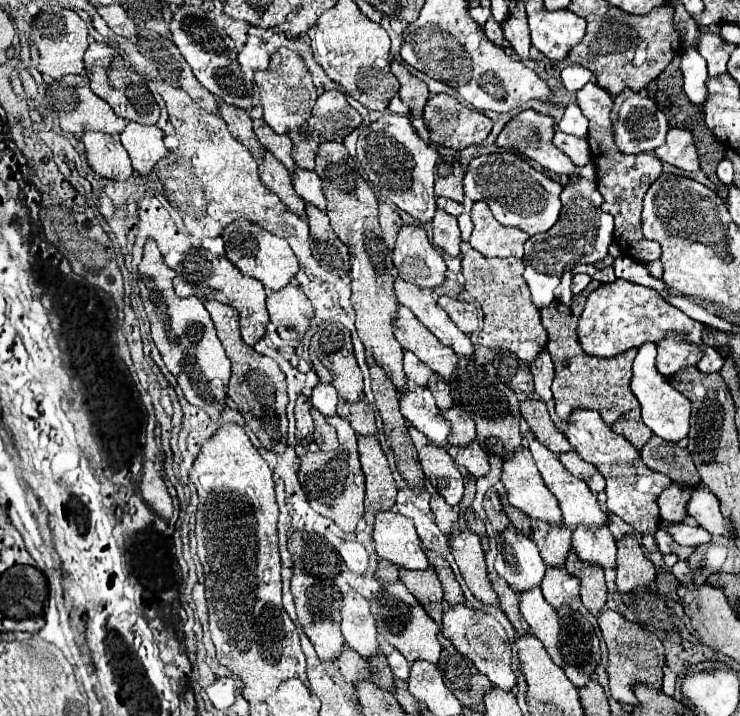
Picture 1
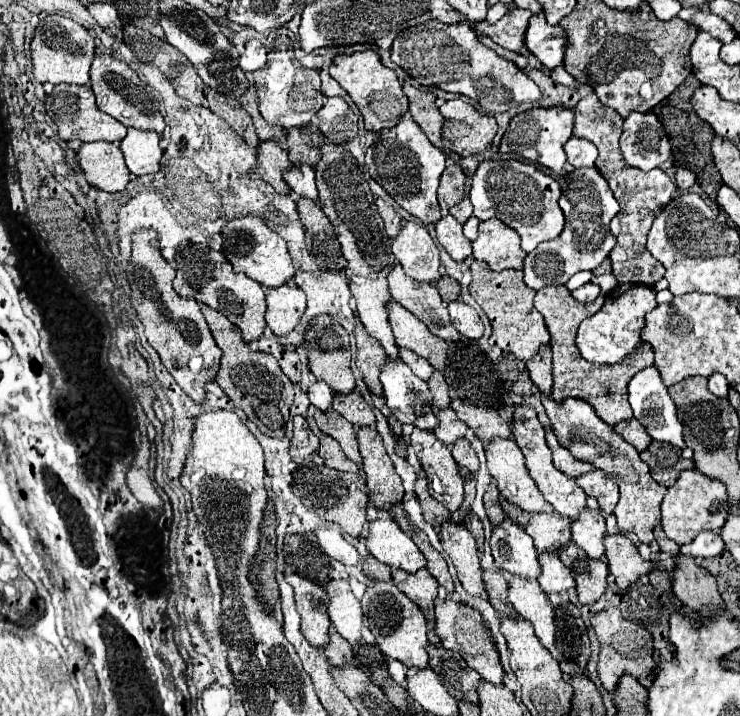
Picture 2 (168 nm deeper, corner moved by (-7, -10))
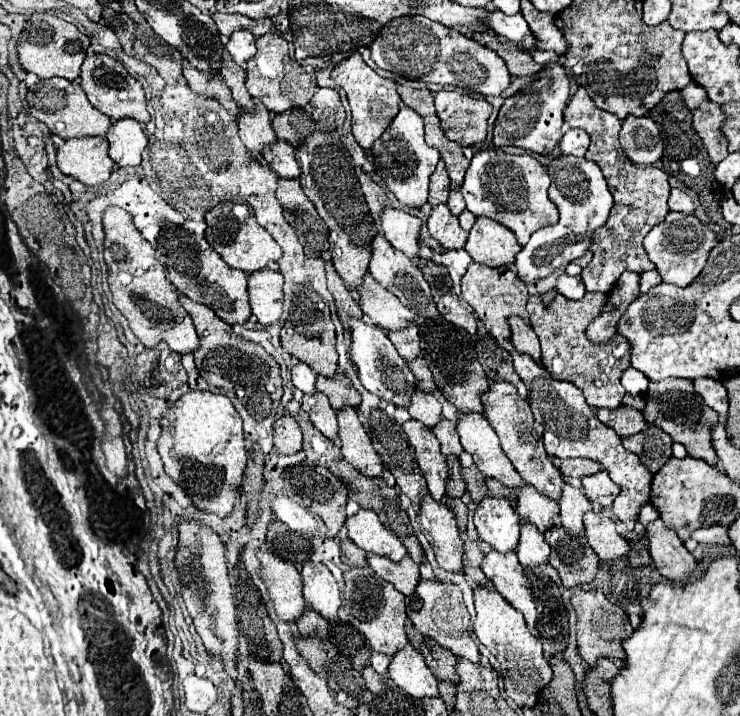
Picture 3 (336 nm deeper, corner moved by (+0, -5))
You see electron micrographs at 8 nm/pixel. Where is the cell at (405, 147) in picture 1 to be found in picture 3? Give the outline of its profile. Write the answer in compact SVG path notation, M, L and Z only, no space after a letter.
M406 104L400 106L394 122L384 130L372 148L376 172L384 178L386 186L396 194L396 198L408 208L420 208L428 200L428 180L436 170L440 152L424 142L424 120Z

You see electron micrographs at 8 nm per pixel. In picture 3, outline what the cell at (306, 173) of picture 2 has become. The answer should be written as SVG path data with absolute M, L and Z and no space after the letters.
M278 138L276 142L266 144L260 154L262 154L262 158L266 158L268 166L278 172L278 176L282 176L282 178L298 178L300 176L298 162L294 158L294 146L288 144L286 140Z

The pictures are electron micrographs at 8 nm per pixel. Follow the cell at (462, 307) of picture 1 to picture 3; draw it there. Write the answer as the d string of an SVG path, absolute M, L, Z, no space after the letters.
M444 294L438 300L436 306L438 306L438 312L448 322L452 322L454 326L460 326L460 328L468 330L470 334L476 332L476 318L474 318L474 314L460 302L460 298L456 294Z

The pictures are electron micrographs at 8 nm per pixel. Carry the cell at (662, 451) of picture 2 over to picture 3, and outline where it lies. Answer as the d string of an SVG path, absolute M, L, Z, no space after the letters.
M648 424L642 432L630 438L622 438L622 444L642 460L650 474L656 474L672 456L672 438L654 424Z

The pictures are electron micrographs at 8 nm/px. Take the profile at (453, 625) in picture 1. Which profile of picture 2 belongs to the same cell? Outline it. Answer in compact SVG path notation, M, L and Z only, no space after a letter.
M437 599L435 601L435 615L437 615L437 623L435 623L435 631L441 639L441 645L449 651L457 651L471 669L479 671L479 675L493 683L493 685L503 685L503 667L501 667L501 661L499 661L499 651L497 651L497 643L495 639L491 637L491 631L489 627L483 623L481 615L465 605L465 603L457 603L453 599Z

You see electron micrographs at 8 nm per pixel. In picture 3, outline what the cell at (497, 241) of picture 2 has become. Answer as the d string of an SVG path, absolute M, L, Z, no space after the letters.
M482 216L470 230L464 250L472 256L474 262L498 268L514 264L516 254L522 250L522 246L506 226Z

